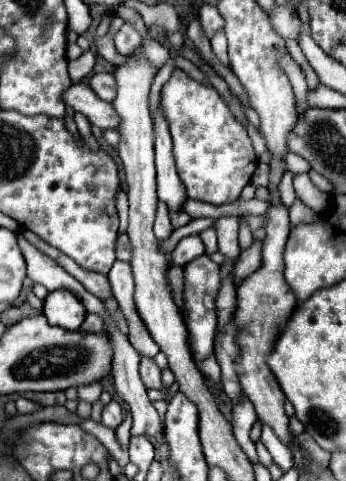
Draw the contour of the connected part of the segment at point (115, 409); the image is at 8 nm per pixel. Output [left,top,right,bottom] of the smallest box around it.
[101,399,123,429]

